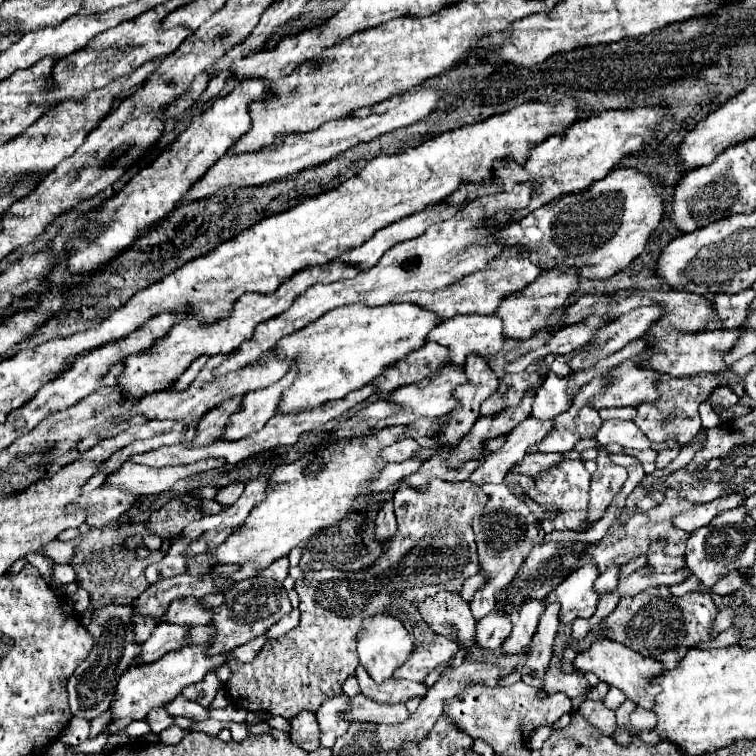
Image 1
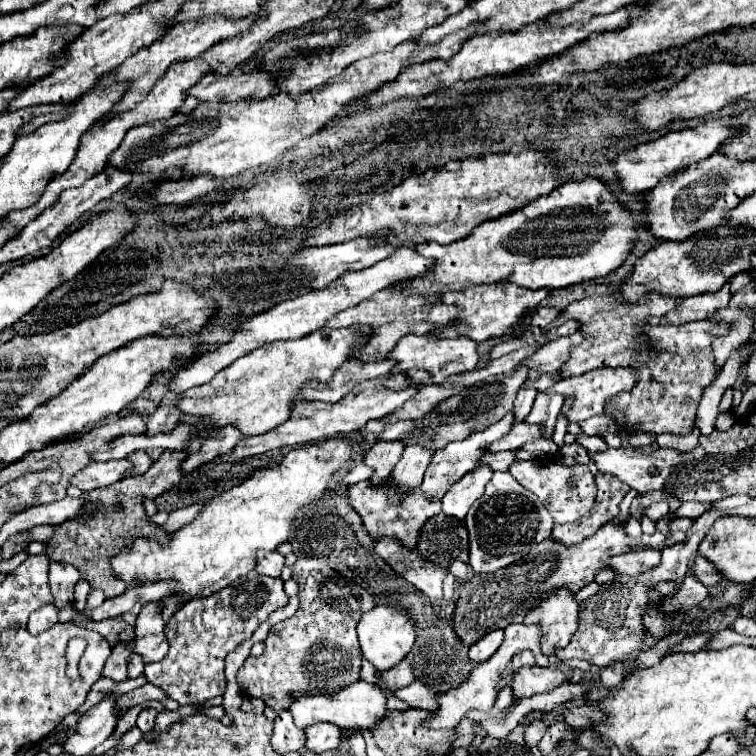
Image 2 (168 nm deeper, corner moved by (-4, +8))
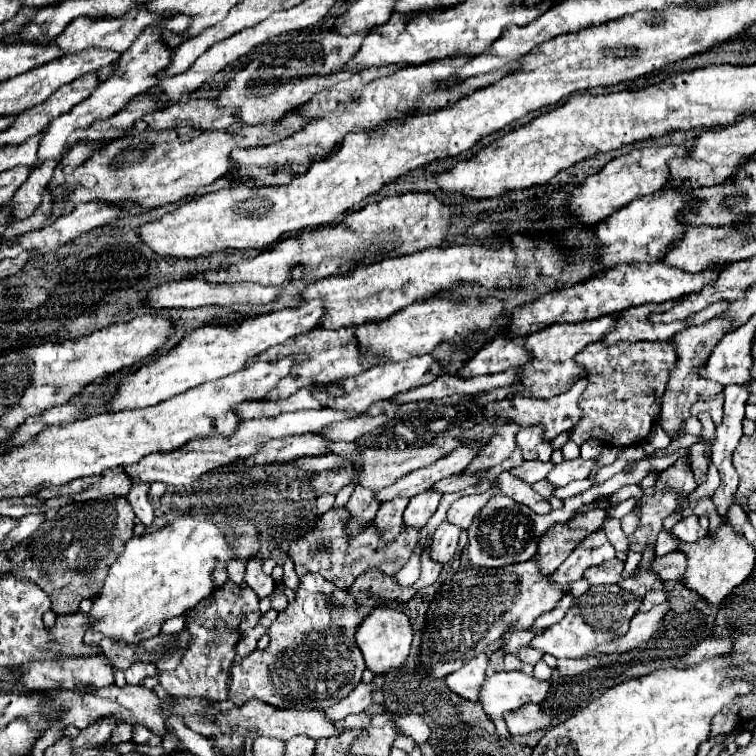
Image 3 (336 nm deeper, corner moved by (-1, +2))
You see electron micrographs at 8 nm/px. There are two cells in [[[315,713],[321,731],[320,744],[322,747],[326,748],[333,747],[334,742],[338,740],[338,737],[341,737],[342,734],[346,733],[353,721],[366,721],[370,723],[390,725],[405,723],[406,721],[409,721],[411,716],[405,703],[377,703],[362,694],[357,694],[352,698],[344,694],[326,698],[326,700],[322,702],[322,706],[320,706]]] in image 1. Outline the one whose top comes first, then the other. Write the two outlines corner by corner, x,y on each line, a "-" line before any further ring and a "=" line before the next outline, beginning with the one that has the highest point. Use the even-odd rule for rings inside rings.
339,694
326,698
322,706
315,711
321,731
320,744
322,747
333,747
338,737
349,729
351,721
345,719
345,712
350,704
351,698
348,695
=
362,694
351,698
350,707
345,712
345,719
351,722
366,721
385,725
405,723
410,716
405,703
377,703

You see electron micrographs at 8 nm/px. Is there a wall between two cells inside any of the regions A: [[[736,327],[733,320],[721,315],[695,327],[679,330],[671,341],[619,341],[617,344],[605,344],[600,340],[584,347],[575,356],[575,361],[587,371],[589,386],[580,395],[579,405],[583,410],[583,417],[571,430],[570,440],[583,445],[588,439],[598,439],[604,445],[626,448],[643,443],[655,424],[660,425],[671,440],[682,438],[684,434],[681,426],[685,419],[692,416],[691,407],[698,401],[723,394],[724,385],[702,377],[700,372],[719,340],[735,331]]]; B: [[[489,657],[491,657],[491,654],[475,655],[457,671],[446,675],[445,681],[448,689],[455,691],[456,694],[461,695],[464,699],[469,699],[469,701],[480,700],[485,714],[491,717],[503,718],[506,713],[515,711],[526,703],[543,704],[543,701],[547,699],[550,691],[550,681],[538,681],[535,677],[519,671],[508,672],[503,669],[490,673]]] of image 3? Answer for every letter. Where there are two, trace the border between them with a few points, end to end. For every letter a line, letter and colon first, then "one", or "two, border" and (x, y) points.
A: two, border (671, 340), (676, 351), (676, 362), (668, 378), (660, 411), (656, 418), (657, 423)
B: two, border (489, 672), (478, 690), (479, 699)

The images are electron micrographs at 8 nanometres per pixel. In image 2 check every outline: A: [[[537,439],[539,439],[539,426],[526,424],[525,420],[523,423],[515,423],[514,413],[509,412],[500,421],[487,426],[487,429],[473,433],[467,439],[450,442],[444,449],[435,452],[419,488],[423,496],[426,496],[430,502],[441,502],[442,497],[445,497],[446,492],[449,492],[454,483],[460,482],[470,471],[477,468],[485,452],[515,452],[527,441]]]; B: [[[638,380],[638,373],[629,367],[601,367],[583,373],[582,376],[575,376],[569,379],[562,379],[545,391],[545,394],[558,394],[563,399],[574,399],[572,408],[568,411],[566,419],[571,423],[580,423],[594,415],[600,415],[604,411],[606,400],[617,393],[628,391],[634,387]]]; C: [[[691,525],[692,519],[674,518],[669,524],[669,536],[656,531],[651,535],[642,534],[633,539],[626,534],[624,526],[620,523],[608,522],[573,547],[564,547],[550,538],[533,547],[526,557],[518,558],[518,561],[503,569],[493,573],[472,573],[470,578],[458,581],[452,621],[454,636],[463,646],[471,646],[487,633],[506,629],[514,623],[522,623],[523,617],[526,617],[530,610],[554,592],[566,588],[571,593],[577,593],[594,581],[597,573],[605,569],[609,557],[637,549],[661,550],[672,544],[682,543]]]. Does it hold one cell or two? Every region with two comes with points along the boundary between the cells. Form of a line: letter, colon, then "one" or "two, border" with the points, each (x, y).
A: two, border (515, 423), (499, 439), (489, 442), (483, 448), (485, 451)
B: one
C: one

